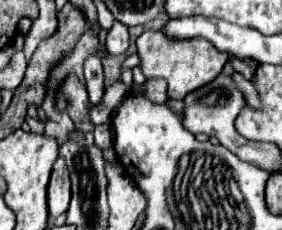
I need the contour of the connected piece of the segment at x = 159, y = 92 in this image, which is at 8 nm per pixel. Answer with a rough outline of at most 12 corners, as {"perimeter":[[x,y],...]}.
{"perimeter":[[161,79],[145,81],[141,89],[153,103],[167,101],[167,83]]}

